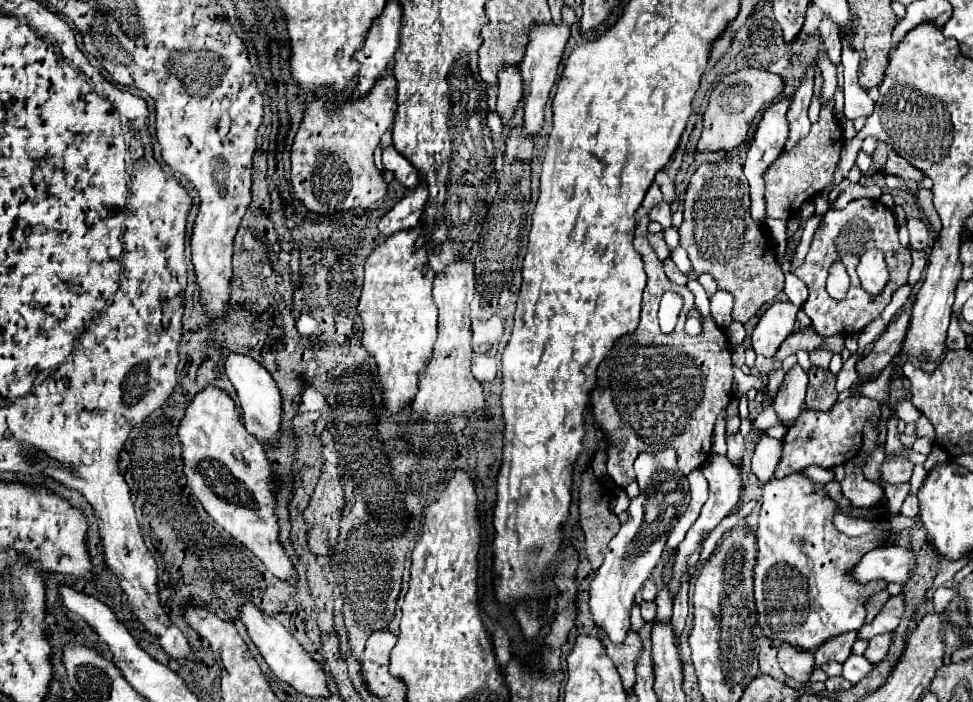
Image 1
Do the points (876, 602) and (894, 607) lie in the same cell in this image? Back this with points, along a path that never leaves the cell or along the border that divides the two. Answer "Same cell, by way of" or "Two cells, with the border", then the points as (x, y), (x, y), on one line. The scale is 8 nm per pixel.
Two cells, with the border (864, 622), (871, 623), (871, 621), (873, 621), (873, 619), (879, 614), (879, 611), (884, 607), (884, 604), (890, 599), (890, 597)

